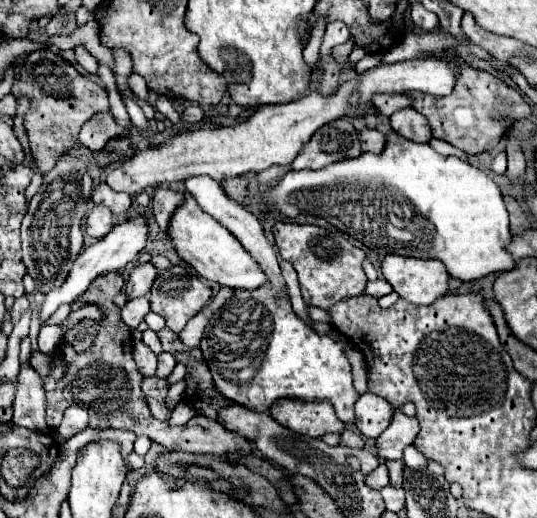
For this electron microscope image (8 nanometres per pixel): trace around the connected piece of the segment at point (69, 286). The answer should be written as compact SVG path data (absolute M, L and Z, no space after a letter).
M134 216L126 222L120 222L114 226L114 230L110 230L110 234L106 234L102 240L98 240L96 244L88 246L80 256L78 260L74 262L66 282L62 284L62 288L56 288L52 290L48 296L46 296L46 302L42 304L40 308L40 322L44 322L60 304L72 304L78 296L82 296L86 292L86 288L90 286L90 282L94 278L98 278L100 274L104 272L114 272L114 270L120 270L124 268L128 262L136 260L136 256L144 250L148 242L148 220L146 216Z

